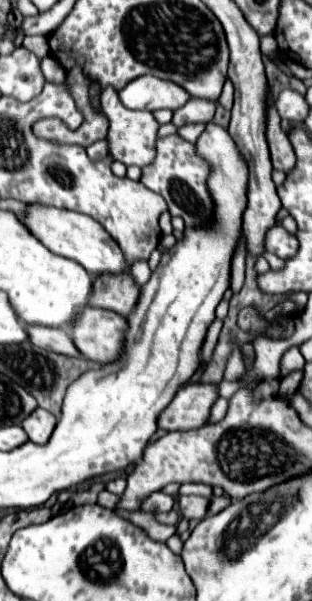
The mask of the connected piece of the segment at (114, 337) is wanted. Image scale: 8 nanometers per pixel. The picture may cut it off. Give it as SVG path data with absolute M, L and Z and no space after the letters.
M86 306L78 312L78 318L74 318L70 330L72 340L84 358L106 364L120 356L126 318L110 310Z

